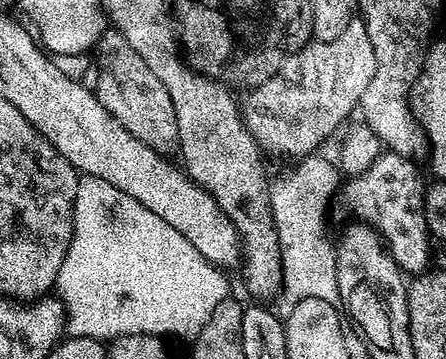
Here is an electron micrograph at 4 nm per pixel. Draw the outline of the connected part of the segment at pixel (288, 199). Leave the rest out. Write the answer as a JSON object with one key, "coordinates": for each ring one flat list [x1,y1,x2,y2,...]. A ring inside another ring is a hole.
{"coordinates":[[311,153,299,163,291,175,282,175,270,183,272,217,282,254,280,295,290,305,308,297,320,297,320,301,337,304,340,300,336,277,338,257,335,244,326,236,326,210,330,207,330,198,339,194,340,171,335,160,325,159,322,153]]}

